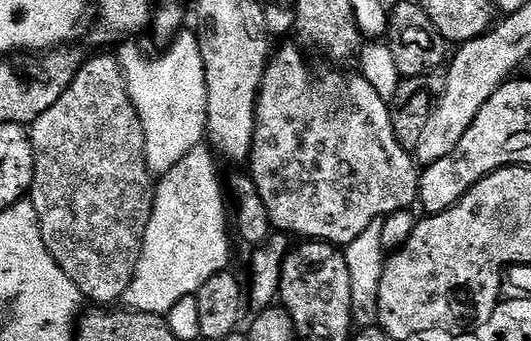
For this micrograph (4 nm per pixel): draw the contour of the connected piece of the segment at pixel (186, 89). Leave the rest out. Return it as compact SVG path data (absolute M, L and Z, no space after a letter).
M193 30L182 31L166 47L170 48L165 52L165 60L152 60L133 44L136 43L125 42L120 45L121 69L125 71L129 97L133 99L145 131L145 164L154 177L160 178L206 139L205 59L203 54L199 54L199 42Z

